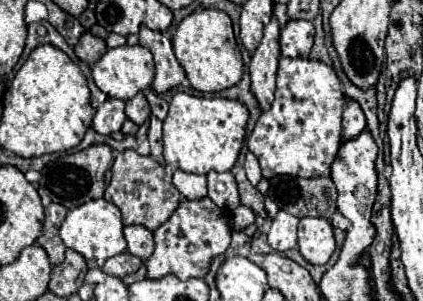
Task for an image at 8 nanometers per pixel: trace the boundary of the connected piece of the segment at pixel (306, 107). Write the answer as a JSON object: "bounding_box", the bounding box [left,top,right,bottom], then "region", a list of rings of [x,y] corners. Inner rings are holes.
{"bounding_box":[247,59,343,179],"region":[[[279,59],[277,89],[271,107],[257,119],[247,145],[261,163],[267,179],[275,175],[295,177],[329,177],[329,163],[333,151],[341,143],[341,113],[343,113],[343,87],[335,71],[311,59]]]}

